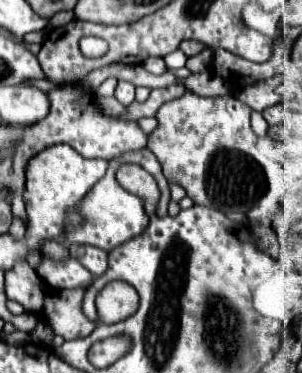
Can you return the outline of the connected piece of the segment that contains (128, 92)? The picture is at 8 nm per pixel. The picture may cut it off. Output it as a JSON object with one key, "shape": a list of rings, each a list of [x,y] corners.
{"shape":[[[118,81],[118,87],[116,87],[116,99],[122,103],[122,105],[130,105],[134,101],[134,85],[128,83],[128,81]]]}

